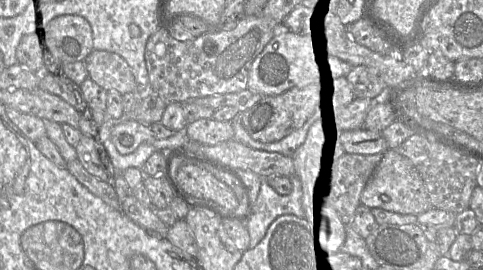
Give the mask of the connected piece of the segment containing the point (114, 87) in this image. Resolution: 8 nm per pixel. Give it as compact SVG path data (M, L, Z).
M94 50L85 64L89 78L106 91L115 91L122 96L136 91L134 74L120 55Z

